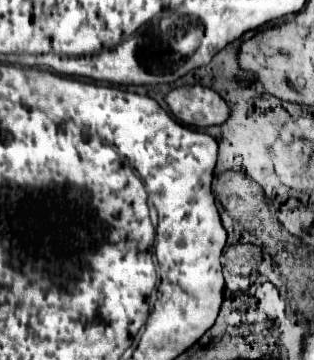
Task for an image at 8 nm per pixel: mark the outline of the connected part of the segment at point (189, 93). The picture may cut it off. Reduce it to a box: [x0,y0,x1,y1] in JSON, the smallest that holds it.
[165,85,229,127]

